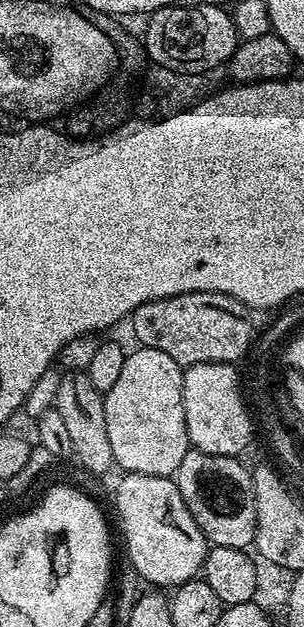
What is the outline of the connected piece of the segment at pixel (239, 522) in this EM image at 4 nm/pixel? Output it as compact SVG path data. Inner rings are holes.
M191 448L173 475L193 520L197 520L211 546L247 550L255 540L257 512L251 470L239 461L238 457L213 456Z

